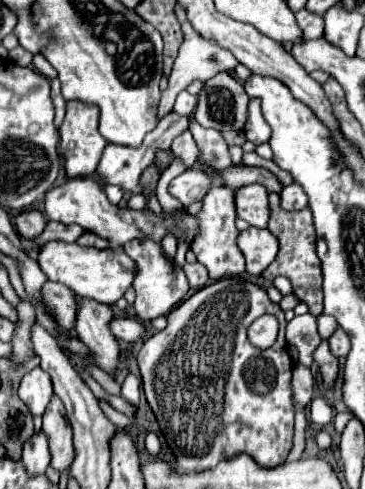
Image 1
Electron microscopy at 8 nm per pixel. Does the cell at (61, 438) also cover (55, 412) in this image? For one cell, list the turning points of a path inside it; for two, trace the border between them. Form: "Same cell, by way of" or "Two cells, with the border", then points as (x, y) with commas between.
Same cell, by way of (60, 425)

